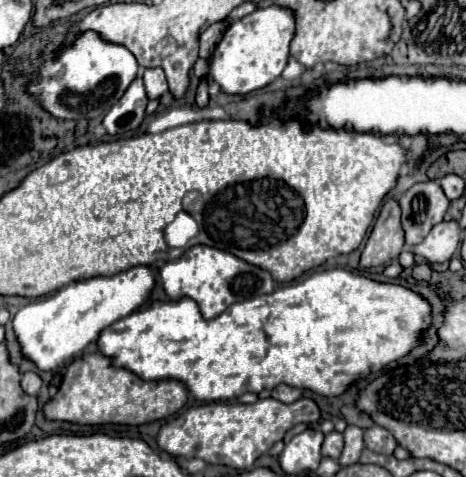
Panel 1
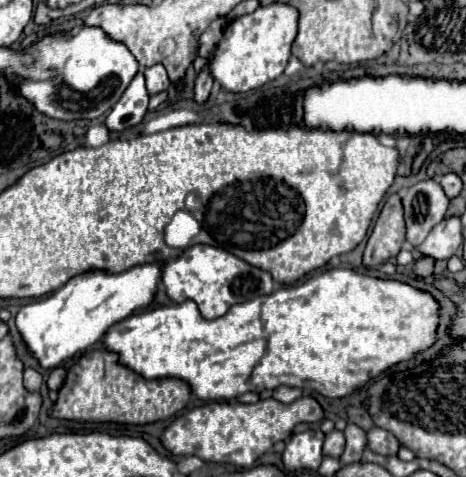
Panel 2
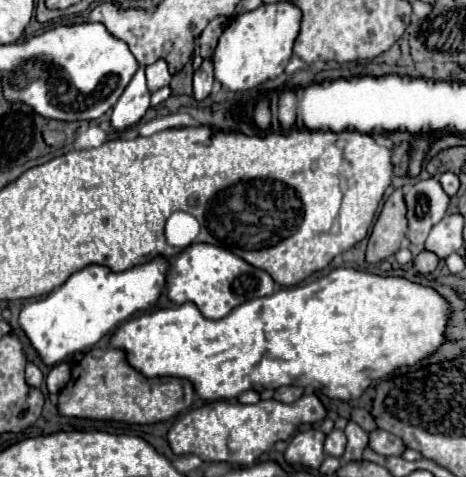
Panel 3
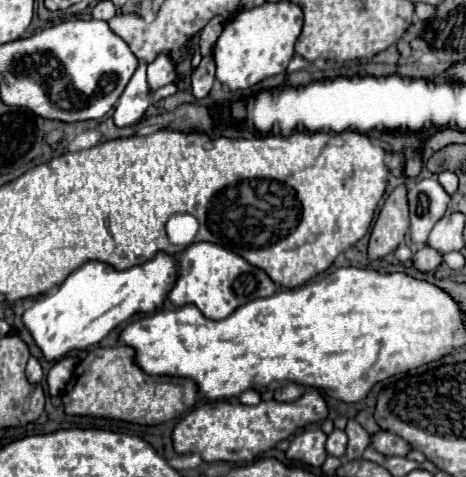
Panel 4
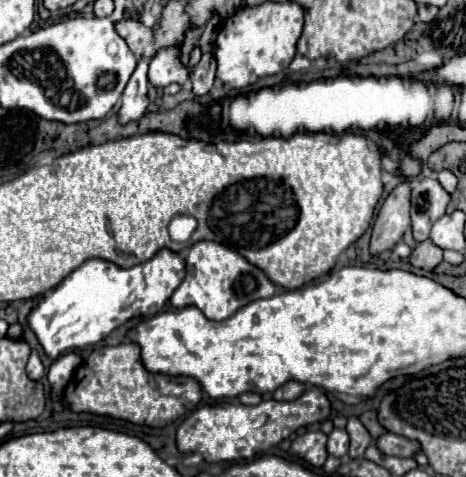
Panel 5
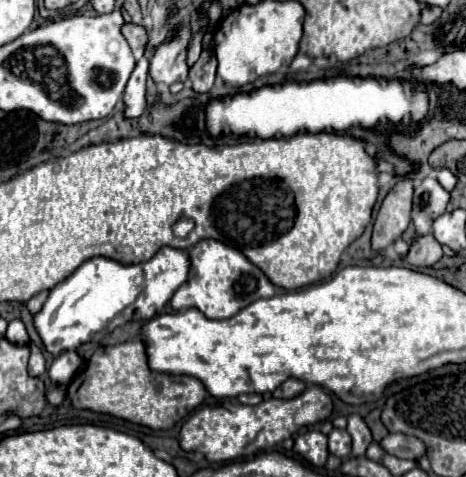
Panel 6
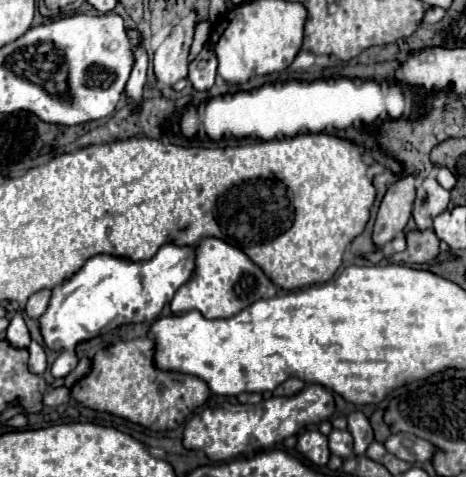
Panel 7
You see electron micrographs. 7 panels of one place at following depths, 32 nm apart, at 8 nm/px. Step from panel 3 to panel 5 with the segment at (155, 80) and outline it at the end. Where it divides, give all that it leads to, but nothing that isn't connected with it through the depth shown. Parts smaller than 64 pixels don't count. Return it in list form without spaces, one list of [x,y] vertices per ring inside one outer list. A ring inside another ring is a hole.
[[[184,42],[162,48],[150,60],[148,80],[154,86],[168,86],[172,82],[184,84],[188,80],[188,68],[182,62],[182,46],[184,46]]]

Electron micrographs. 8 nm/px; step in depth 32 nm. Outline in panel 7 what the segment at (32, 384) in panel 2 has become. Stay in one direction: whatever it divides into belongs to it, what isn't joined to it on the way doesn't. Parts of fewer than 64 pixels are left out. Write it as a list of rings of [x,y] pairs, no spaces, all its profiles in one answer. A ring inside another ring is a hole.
[[[32,342],[28,352],[30,352],[30,372],[32,374],[42,374],[46,370],[46,352],[44,352],[44,346],[40,346],[38,342]]]

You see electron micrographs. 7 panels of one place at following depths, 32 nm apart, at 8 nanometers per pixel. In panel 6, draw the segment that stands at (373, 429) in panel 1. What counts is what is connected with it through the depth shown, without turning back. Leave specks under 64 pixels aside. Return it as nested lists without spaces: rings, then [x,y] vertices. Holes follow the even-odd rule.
[[[388,434],[380,446],[402,460],[420,460],[422,456],[428,456],[428,448],[424,448],[422,440],[416,440],[416,436],[404,436],[404,434]]]

